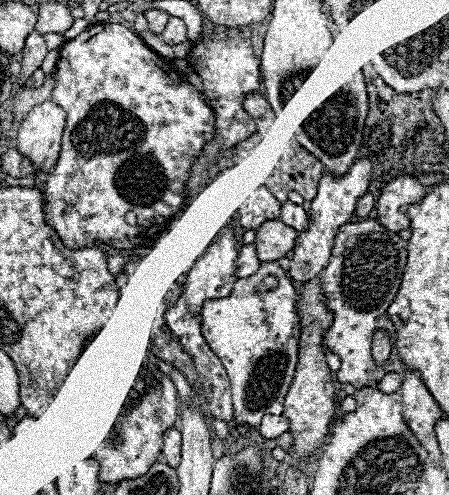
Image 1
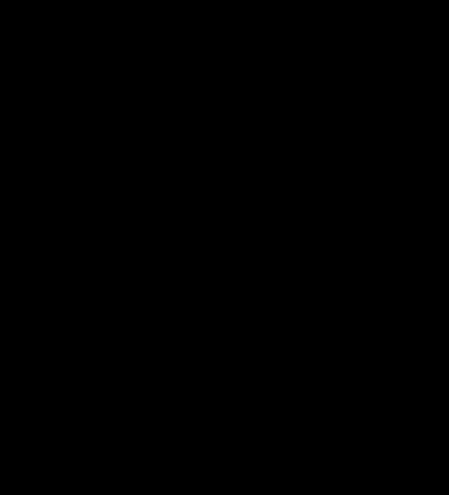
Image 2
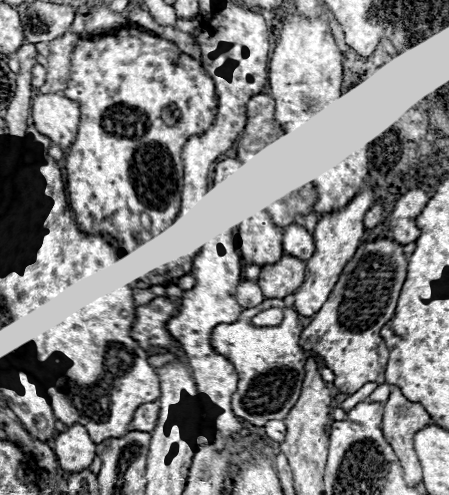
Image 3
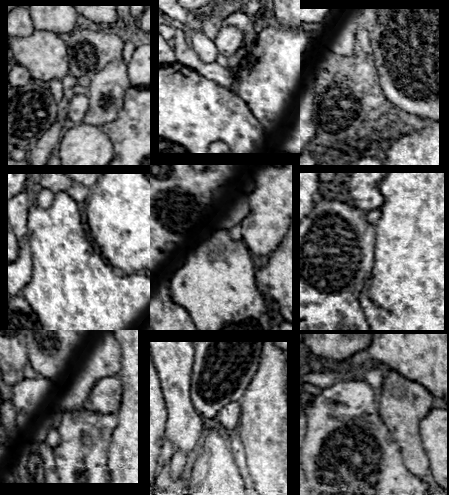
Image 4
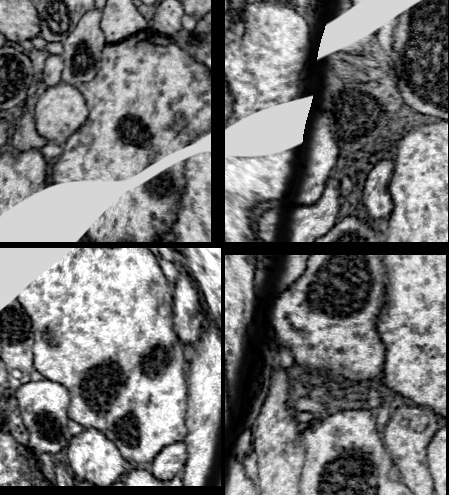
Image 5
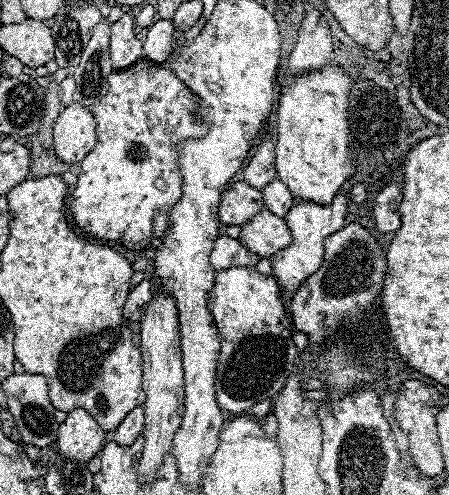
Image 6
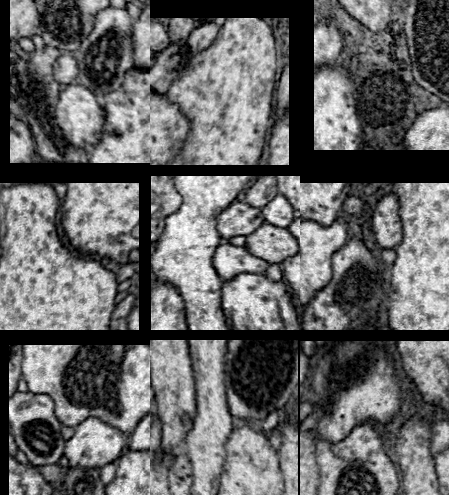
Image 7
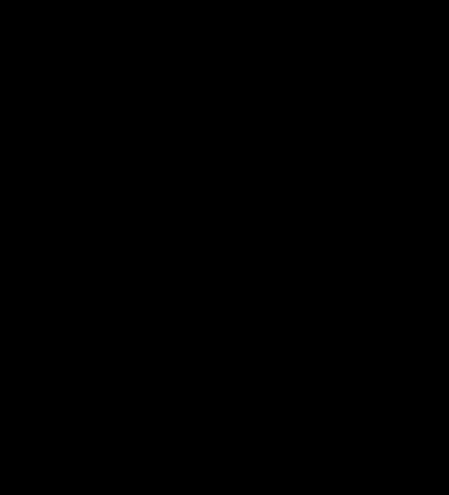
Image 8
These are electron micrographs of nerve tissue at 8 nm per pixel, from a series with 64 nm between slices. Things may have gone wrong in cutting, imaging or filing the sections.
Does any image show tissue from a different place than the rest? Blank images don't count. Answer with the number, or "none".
none

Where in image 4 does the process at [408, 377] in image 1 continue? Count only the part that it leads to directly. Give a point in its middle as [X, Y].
[404, 402]

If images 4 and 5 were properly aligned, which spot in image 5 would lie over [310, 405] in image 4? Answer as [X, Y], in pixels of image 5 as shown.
[311, 432]

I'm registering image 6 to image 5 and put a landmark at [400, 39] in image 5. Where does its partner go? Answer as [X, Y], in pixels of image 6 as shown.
[416, 33]

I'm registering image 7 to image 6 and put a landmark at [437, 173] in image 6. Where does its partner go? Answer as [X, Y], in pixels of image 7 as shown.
[445, 143]

